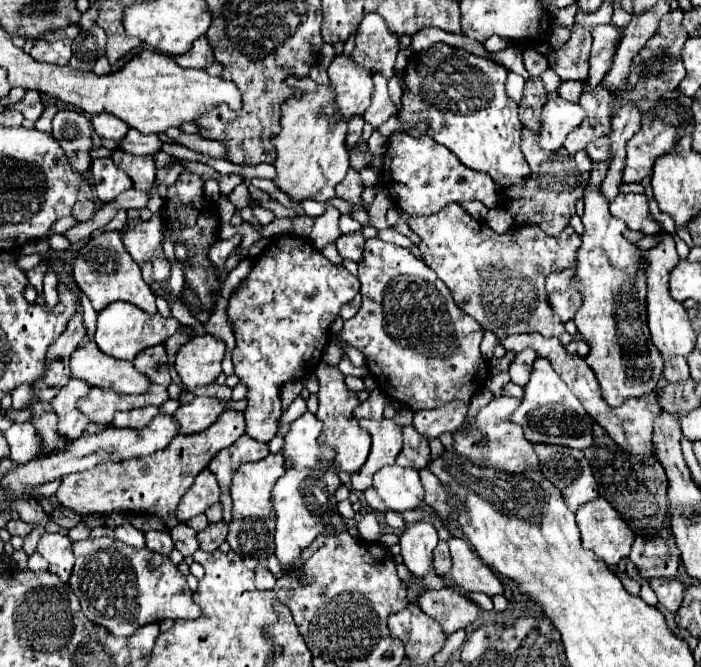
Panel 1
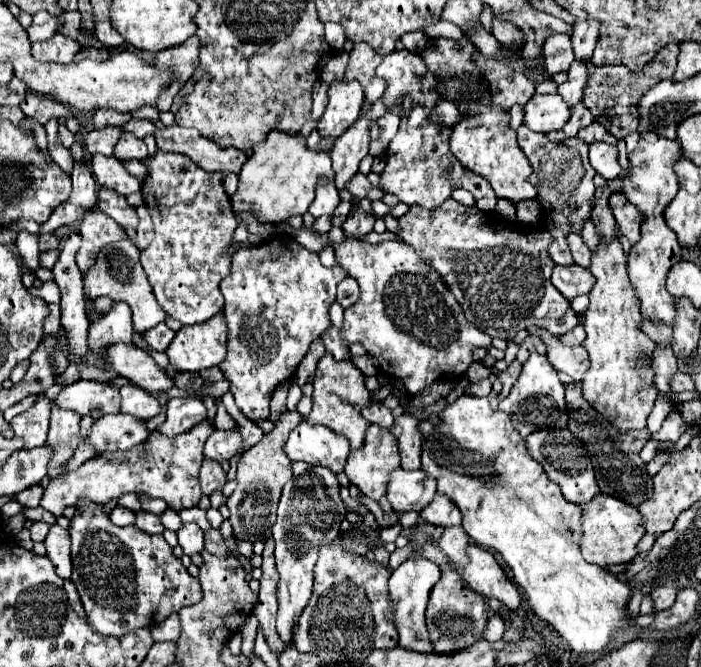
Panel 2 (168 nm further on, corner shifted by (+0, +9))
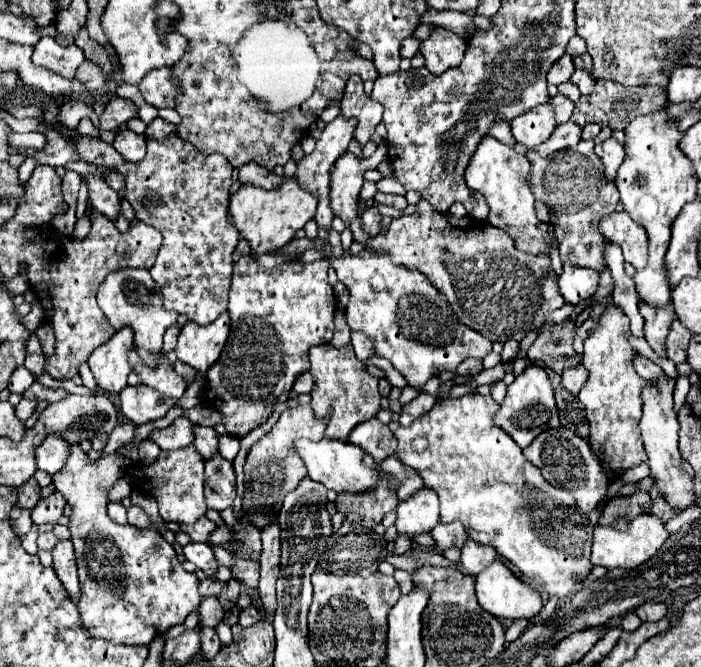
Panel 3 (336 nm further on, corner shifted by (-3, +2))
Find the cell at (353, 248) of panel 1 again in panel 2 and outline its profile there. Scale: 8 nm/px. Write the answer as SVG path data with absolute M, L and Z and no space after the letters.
M355 209L349 219L345 221L343 225L343 231L351 233L353 237L361 237L361 235L367 235L373 231L373 223L375 223L375 215L369 213L369 211L363 211L363 209Z

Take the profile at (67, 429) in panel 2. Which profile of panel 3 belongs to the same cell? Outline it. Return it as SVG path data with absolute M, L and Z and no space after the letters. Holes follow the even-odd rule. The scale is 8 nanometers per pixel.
M70 444L70 454L64 464L64 468L56 474L52 474L54 488L68 500L72 506L70 516L70 534L74 542L76 562L78 562L78 576L80 576L80 616L84 628L94 638L104 638L112 644L126 644L126 646L148 646L156 636L168 632L170 628L182 624L190 612L194 612L200 604L200 592L198 592L198 578L192 572L186 572L176 558L176 552L172 544L168 544L160 532L156 530L140 530L130 524L120 526L112 522L106 514L106 490L126 472L124 458L120 454L112 453L104 456L97 462L90 462L88 454L80 448L80 444ZM98 568L120 568L118 576L104 576L98 572Z

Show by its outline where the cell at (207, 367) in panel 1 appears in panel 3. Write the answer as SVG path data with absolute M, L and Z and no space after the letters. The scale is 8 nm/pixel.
M224 312L218 320L208 326L198 326L188 322L178 336L176 356L180 362L192 366L200 374L204 374L220 356L230 330L230 316Z

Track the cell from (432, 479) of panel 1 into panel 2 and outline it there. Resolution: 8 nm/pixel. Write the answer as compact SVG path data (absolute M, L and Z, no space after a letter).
M435 495L435 499L421 511L421 519L425 523L439 527L461 525L459 509L453 505L453 501L449 501L449 497L441 497L441 495Z

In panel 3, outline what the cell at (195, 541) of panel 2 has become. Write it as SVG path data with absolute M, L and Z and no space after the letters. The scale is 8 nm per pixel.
M190 542L184 546L184 556L186 560L194 562L196 568L204 570L210 578L214 578L216 574L216 562L214 562L214 554L212 548L204 542Z

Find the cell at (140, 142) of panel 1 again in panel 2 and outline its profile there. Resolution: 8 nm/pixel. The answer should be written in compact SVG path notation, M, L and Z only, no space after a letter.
M105 127L105 129L91 129L83 137L83 147L91 155L113 155L113 147L117 145L117 139L121 137L123 129L119 127Z

